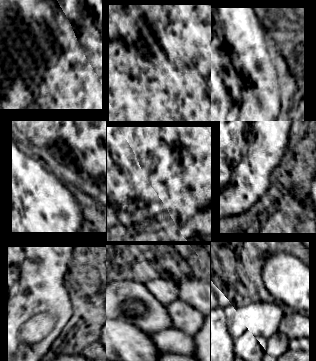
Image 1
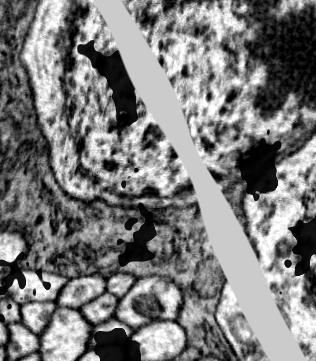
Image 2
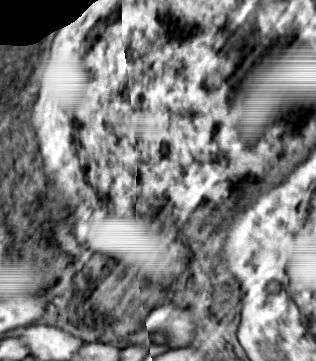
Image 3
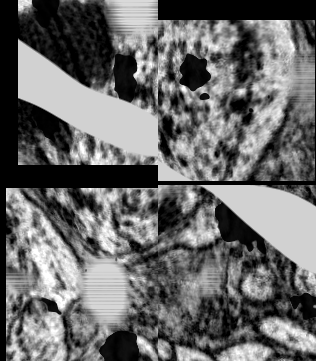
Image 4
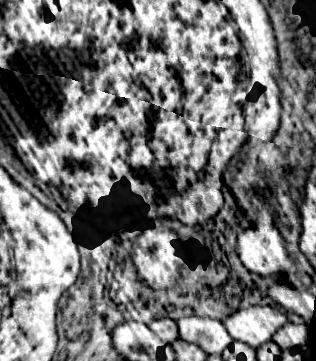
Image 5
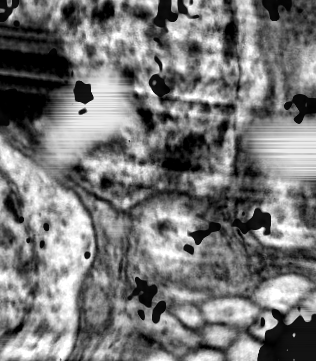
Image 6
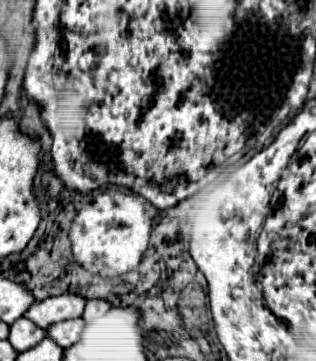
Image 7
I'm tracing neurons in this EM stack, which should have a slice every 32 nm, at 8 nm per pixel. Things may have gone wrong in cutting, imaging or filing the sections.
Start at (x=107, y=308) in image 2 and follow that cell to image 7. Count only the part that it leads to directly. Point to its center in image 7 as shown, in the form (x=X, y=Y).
(x=67, y=334)

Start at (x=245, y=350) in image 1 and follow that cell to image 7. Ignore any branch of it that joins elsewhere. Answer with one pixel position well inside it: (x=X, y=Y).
(x=2, y=354)

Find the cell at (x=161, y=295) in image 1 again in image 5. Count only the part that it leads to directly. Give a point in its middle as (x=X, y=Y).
(x=165, y=329)

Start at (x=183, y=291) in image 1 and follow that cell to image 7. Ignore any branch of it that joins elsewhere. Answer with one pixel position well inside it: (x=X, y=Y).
(x=62, y=308)

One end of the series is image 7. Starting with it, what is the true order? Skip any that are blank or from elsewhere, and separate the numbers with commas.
7, 6, 5, 4, 3, 2, 1

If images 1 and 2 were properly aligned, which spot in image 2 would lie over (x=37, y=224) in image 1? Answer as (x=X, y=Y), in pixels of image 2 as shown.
(x=291, y=214)

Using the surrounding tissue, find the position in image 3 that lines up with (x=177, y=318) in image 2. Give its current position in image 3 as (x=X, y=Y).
(x=197, y=342)

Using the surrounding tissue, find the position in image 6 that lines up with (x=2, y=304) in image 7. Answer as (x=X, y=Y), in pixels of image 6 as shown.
(x=290, y=296)

